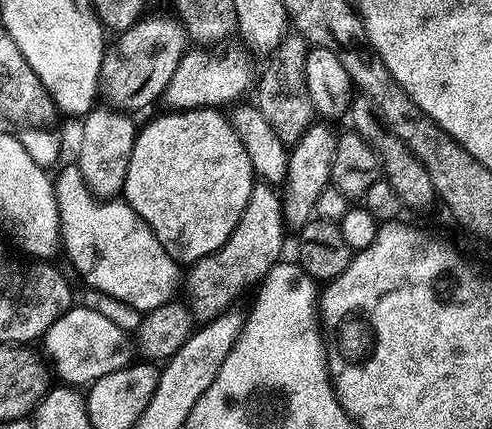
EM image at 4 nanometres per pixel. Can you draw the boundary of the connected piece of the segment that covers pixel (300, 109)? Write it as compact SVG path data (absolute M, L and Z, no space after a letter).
M295 33L289 34L278 49L272 52L267 60L268 68L258 75L258 82L255 84L256 108L262 113L262 117L266 117L266 121L270 121L270 129L278 133L285 145L297 143L314 123L310 89L306 85L306 57L309 50L309 44L305 43L304 38Z

